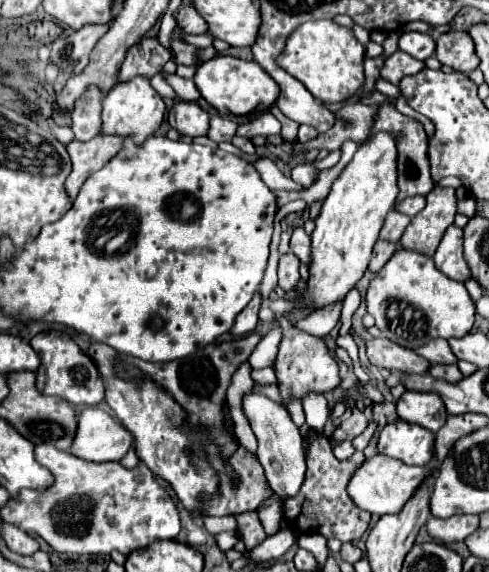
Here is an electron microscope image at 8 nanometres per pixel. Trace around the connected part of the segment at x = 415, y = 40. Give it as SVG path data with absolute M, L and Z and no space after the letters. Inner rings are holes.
M402 33L398 39L398 49L420 61L426 61L430 55L434 55L434 47L434 39L422 33Z

